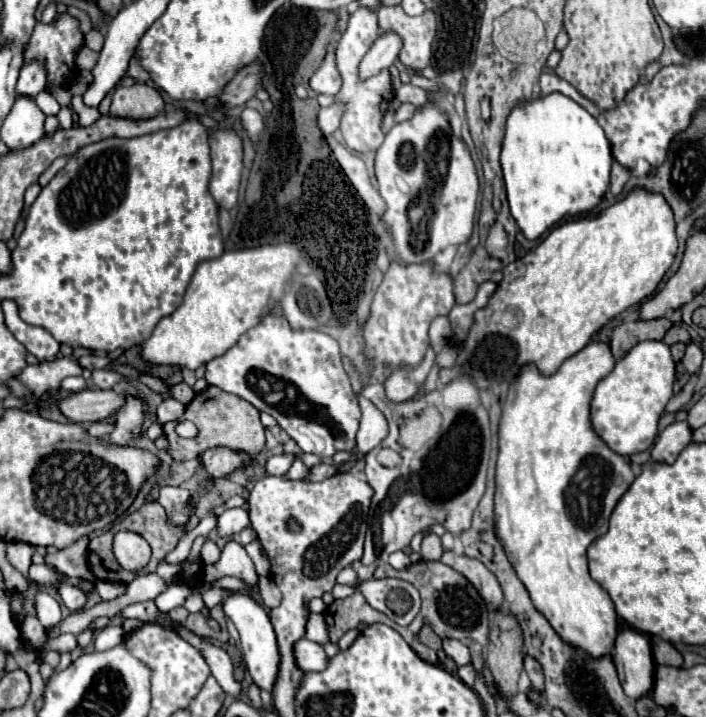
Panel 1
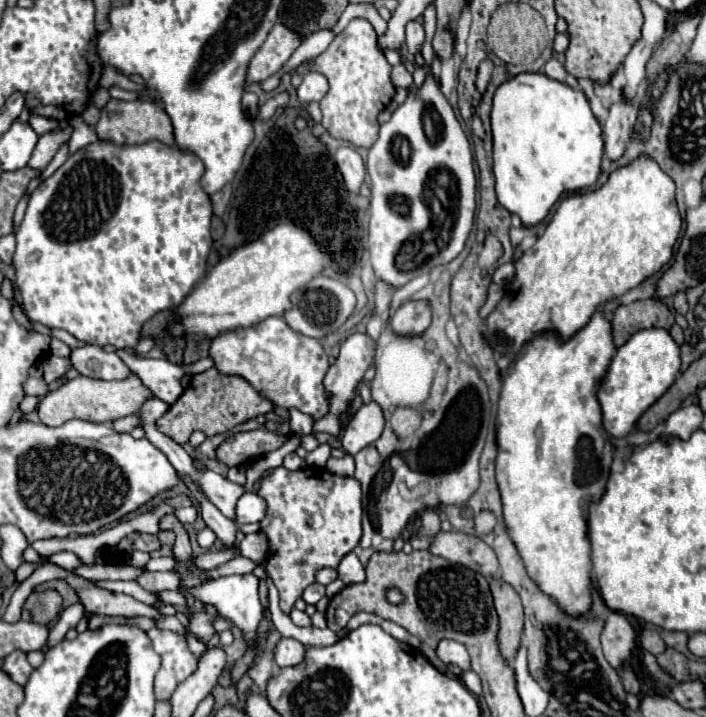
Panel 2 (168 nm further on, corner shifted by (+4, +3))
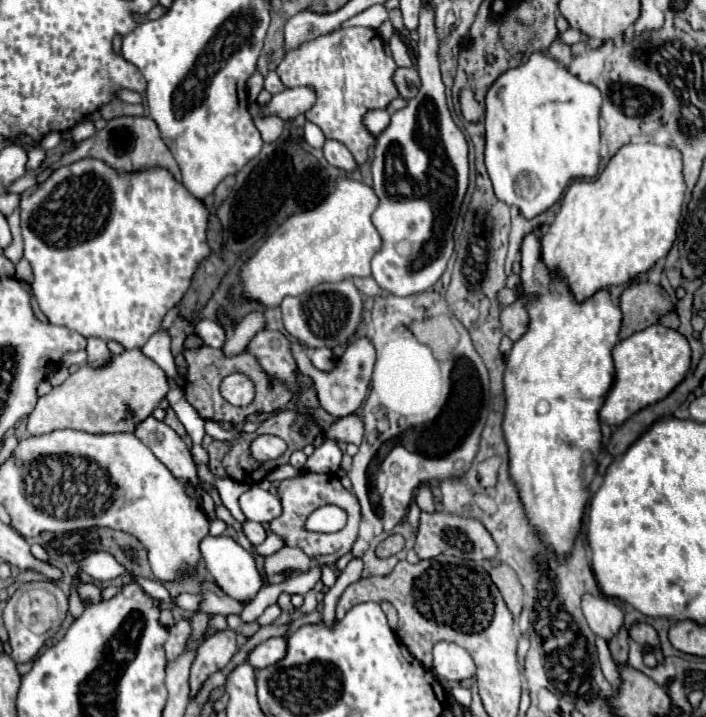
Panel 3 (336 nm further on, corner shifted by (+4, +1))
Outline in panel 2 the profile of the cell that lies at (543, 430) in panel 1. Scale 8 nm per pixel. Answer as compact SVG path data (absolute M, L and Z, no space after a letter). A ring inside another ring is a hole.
M598 312L568 342L558 342L558 340L554 340L552 334L536 336L534 340L530 340L520 350L520 356L506 370L502 392L500 392L500 402L498 402L498 416L496 416L496 442L498 442L496 482L498 482L498 488L500 488L500 496L502 496L502 516L504 516L506 532L510 536L510 540L514 542L514 546L518 548L518 554L520 554L520 558L524 562L524 568L526 568L528 576L538 584L538 588L546 596L550 596L550 600L564 614L568 614L572 618L592 618L592 580L590 580L592 562L590 562L590 540L588 540L588 526L586 526L584 510L588 510L588 504L598 502L604 496L606 482L608 482L608 476L610 476L612 450L608 446L608 438L606 438L606 432L604 432L604 426L602 426L602 414L600 414L600 404L596 400L596 388L598 388L600 380L604 378L604 372L606 372L606 368L608 368L614 352L616 352L616 346L612 342L610 324Z

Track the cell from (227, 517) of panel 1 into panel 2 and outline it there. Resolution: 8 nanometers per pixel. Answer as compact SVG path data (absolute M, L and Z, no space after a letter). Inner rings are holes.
M256 492L242 494L238 504L236 504L236 524L250 524L250 522L260 522L264 518L264 500Z

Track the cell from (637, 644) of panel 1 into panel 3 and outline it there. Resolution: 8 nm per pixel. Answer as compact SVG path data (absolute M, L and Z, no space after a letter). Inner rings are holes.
M584 594L582 596L582 612L586 616L590 630L604 640L610 640L624 624L622 608L606 596Z

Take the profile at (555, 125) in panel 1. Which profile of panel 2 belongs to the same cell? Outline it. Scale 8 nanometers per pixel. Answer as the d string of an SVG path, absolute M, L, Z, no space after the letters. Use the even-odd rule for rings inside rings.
M518 74L496 90L492 106L492 136L498 202L508 212L516 214L528 228L540 224L564 194L588 188L598 180L604 148L602 128L592 114L586 96L566 84L548 80L544 74Z

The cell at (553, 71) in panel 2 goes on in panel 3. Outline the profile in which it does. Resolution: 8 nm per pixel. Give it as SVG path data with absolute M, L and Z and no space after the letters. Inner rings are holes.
M560 36L550 44L550 48L548 48L548 54L552 56L552 58L556 58L556 60L560 60L560 62L564 62L564 66L568 66L570 64L570 60L572 60L572 52L570 52L570 46L568 44L564 44L562 40L560 40Z

